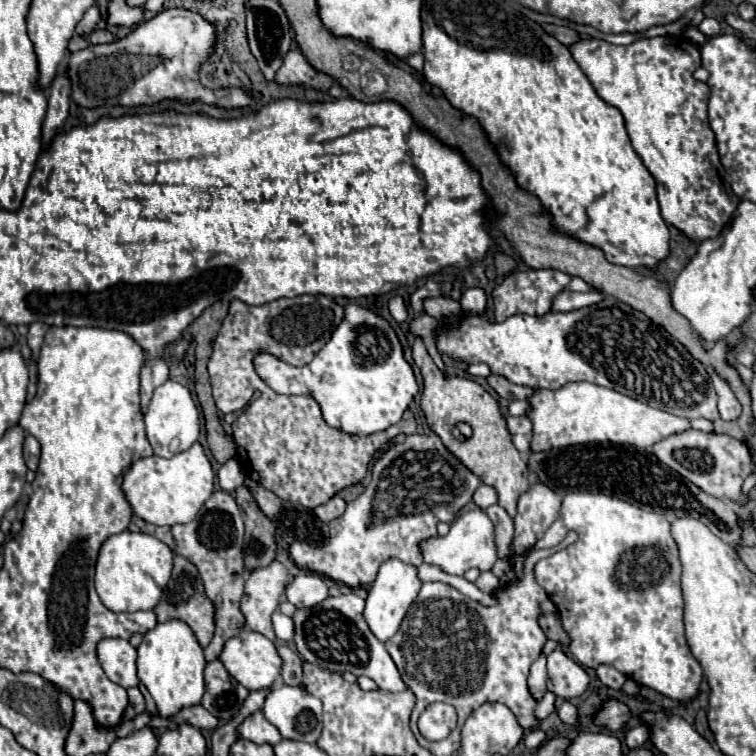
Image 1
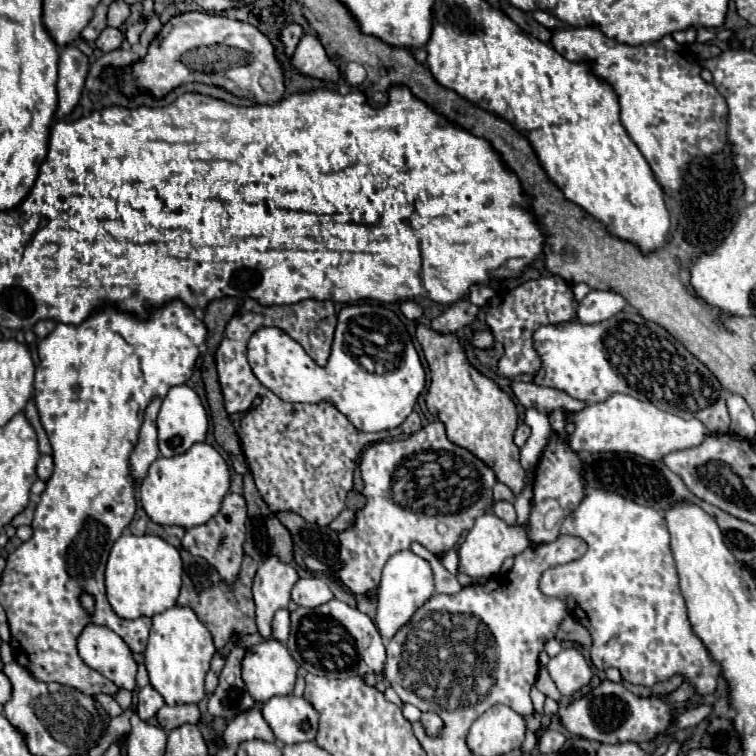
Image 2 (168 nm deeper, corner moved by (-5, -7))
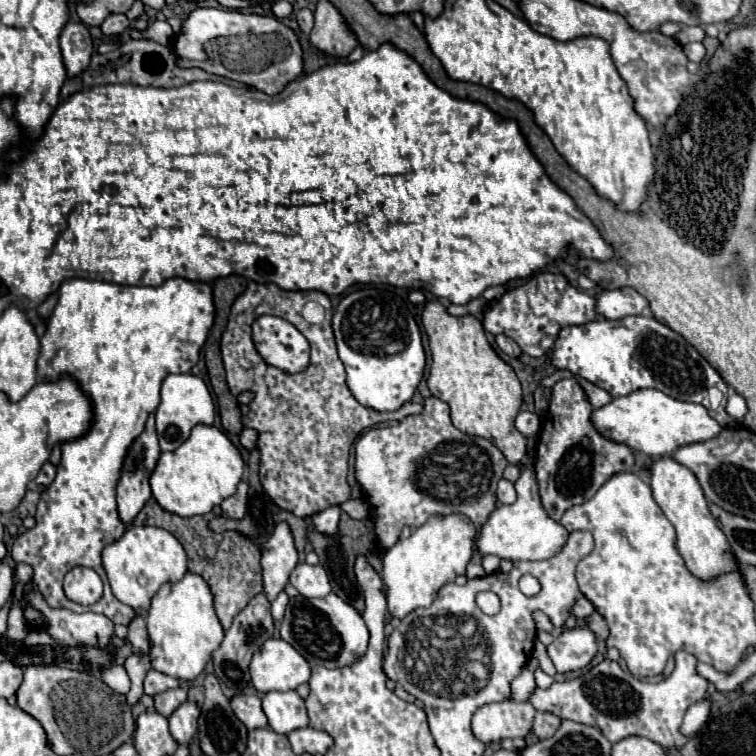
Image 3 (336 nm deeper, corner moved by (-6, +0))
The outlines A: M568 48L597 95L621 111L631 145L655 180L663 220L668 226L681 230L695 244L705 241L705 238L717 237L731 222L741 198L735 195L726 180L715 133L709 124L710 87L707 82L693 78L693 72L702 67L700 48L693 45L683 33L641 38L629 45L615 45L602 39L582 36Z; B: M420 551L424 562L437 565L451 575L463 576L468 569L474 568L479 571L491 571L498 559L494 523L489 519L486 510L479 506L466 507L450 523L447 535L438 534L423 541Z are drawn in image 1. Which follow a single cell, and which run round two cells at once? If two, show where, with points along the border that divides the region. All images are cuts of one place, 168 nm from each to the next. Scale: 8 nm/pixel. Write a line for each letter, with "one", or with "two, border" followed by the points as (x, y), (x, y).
A: one
B: one

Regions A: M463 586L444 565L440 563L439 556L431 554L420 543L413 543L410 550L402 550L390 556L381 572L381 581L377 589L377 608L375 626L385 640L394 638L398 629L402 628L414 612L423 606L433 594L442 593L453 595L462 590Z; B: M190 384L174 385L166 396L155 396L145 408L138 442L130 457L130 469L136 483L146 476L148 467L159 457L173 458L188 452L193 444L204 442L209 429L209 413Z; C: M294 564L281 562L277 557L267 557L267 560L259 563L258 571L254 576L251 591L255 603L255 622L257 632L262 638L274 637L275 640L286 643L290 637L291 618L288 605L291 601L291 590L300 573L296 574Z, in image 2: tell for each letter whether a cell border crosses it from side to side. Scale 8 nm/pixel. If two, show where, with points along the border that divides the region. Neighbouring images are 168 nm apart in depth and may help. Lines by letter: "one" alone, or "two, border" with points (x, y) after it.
A: two, border (410, 549), (430, 566), (435, 592)
B: two, border (163, 397), (155, 420), (156, 443), (159, 456)
C: two, border (286, 609), (280, 609), (273, 616), (271, 621), (272, 636)

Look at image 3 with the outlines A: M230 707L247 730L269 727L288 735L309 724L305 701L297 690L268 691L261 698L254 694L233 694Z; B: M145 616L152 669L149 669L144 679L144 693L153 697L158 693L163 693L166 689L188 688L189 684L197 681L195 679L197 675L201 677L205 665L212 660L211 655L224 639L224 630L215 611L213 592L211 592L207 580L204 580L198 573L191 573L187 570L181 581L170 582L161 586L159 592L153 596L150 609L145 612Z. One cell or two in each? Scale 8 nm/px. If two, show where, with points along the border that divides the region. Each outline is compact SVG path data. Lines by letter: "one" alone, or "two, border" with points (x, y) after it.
A: two, border (261, 698), (260, 703), (268, 726)
B: two, border (152, 668), (154, 667), (161, 672), (190, 683)

